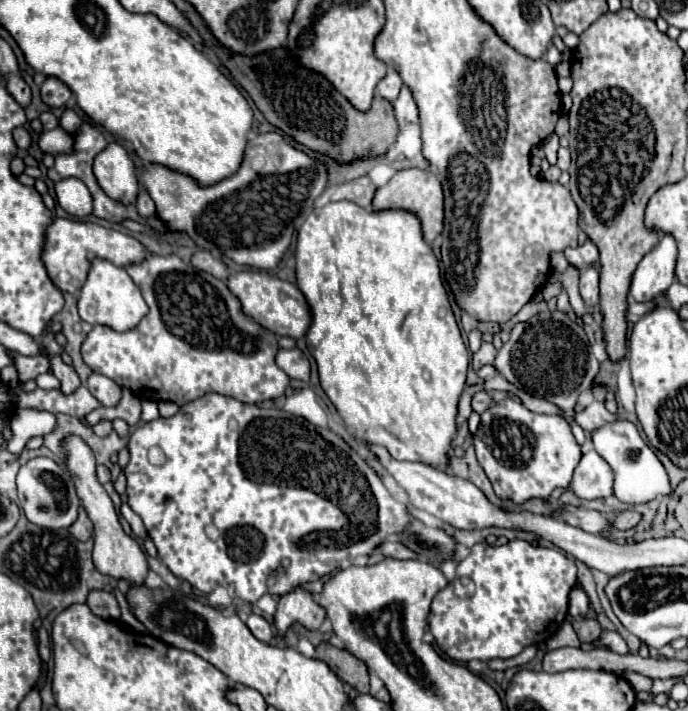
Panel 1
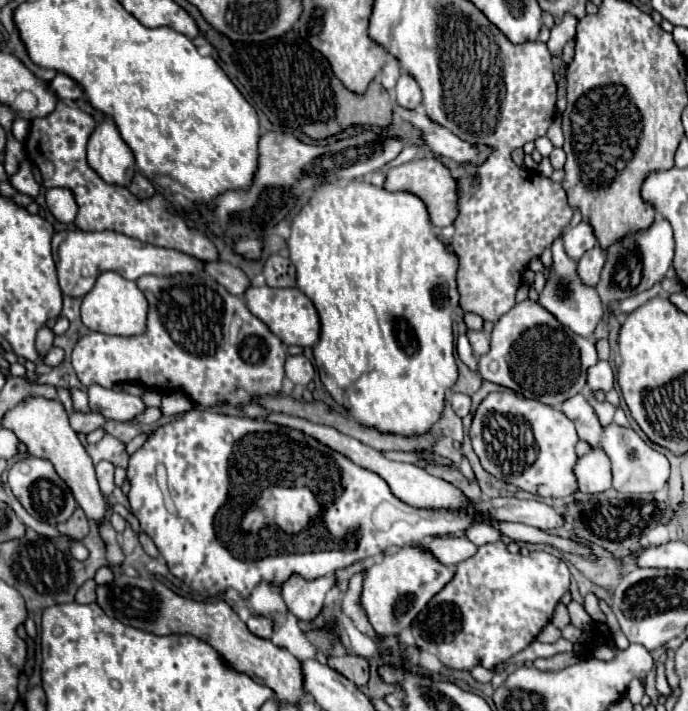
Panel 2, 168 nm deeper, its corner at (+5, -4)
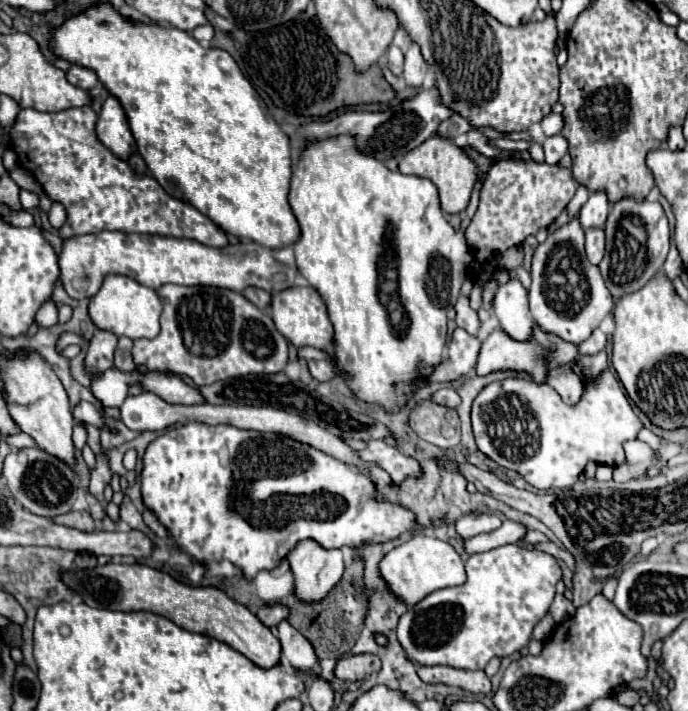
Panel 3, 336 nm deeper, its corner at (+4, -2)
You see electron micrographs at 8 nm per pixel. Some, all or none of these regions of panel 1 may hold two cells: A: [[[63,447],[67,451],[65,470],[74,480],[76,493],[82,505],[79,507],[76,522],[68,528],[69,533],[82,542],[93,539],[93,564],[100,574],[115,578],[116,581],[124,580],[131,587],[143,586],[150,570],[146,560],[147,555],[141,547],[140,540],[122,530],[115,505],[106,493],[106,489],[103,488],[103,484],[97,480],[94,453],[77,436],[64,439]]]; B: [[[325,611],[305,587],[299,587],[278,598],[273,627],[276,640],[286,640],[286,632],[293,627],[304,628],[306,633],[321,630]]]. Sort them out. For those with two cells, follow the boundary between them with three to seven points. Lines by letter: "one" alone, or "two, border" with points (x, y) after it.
A: two, border (82, 505), (87, 517), (91, 521), (93, 538)
B: one

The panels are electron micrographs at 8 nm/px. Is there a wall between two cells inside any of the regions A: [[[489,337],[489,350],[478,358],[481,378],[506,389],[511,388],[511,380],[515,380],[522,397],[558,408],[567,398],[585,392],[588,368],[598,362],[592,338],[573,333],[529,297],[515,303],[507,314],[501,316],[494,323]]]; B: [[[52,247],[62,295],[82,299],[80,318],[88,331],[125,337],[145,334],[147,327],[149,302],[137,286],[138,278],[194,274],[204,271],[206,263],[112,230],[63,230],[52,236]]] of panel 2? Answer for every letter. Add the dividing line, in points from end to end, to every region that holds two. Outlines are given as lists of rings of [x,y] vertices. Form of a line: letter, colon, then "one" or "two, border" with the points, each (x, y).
A: one
B: two, border (135, 281), (124, 277), (116, 271), (106, 270), (96, 278), (90, 290), (81, 298)

